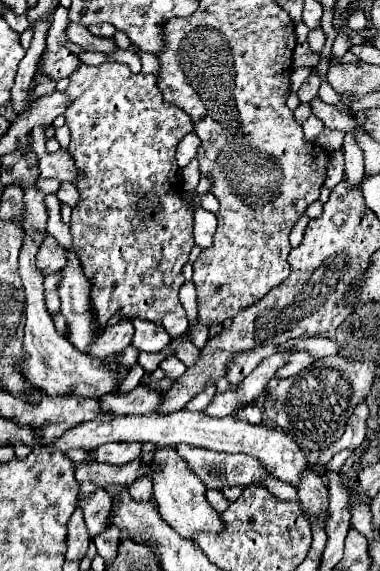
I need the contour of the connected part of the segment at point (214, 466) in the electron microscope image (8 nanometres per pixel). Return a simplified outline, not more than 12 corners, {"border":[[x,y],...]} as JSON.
{"border":[[180,443],[178,454],[206,488],[264,486],[280,500],[296,488],[250,454],[216,454]]}

